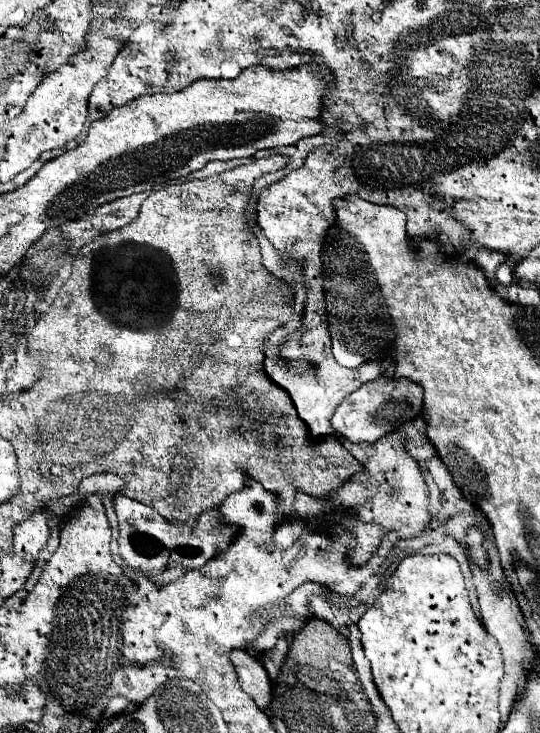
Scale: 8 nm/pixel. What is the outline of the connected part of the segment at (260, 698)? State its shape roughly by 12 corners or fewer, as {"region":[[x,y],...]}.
{"region":[[232,649],[240,687],[266,709],[272,681],[248,649]]}

